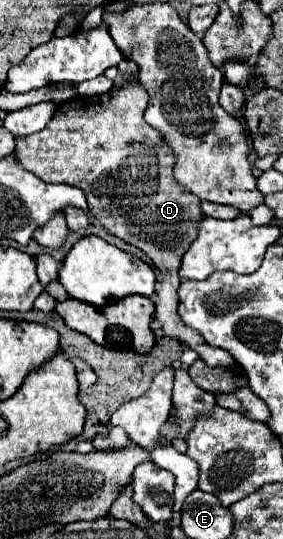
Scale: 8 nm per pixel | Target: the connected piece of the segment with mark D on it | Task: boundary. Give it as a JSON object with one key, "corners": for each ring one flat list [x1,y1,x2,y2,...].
{"corners":[[140,83,128,89,112,89,98,97,76,97,58,107,50,123,34,135,16,139,16,157,24,169,36,173,48,183,68,183,86,193,88,207,102,227,118,239,138,247,156,269,164,275,160,291,154,297,156,319,168,337,176,337,192,347,210,367,234,367,228,351,212,347,182,323,178,317,178,287,180,259,196,239,196,225,204,217,200,199,176,185,172,177,172,149,160,141,160,133,144,121,148,95]]}

